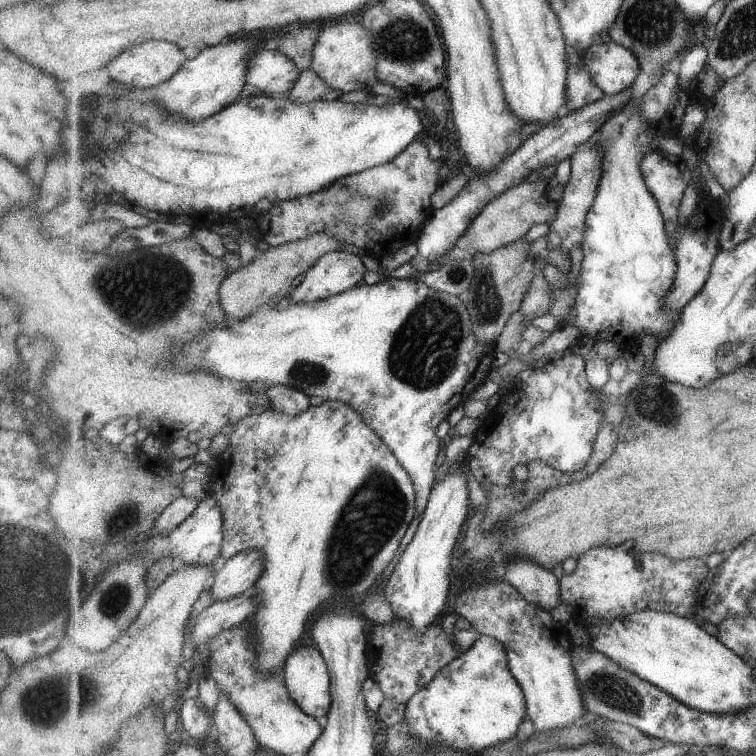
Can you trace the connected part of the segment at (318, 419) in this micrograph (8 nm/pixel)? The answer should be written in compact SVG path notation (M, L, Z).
M342 400L315 401L305 412L295 416L285 414L277 409L265 411L260 415L249 415L234 425L234 429L227 438L226 449L216 457L216 464L210 470L211 492L209 492L209 496L217 499L223 511L225 531L222 556L228 560L249 549L262 550L265 555L265 570L255 586L255 594L260 600L260 609L256 612L256 616L251 617L249 628L251 628L258 644L256 667L268 675L281 675L286 660L300 646L299 642L307 630L309 618L319 614L315 610L325 608L329 604L343 606L353 596L362 592L365 594L369 592L369 588L376 587L381 574L387 570L387 566L397 556L397 550L401 548L401 540L403 540L409 524L417 515L417 490L414 479L411 478L402 462L399 462L391 447L387 446L387 443L366 423L363 415L355 410L355 407Z

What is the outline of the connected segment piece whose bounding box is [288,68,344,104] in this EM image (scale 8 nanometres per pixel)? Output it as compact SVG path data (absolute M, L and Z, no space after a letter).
M312 68L301 71L299 80L288 96L299 104L313 101L334 101L344 92L328 85Z

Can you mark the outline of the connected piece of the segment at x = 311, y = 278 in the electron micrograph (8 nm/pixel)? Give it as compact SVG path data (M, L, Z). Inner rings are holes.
M339 251L324 254L290 293L290 302L317 302L356 287L367 268L361 257Z

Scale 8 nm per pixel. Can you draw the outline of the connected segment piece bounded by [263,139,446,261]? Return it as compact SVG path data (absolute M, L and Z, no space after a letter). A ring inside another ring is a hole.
M414 140L395 160L343 177L334 185L313 196L305 195L290 201L276 202L270 208L271 219L264 239L270 247L278 247L296 240L309 238L312 234L325 231L349 244L362 248L369 256L381 261L404 246L419 240L421 228L433 216L431 196L442 183L446 162L431 156L423 141Z

